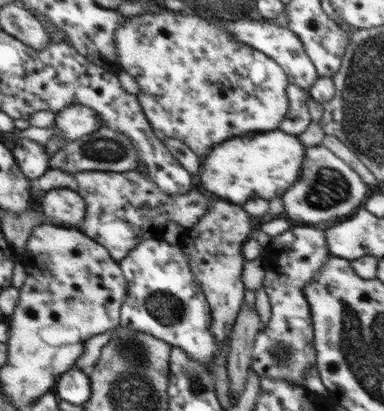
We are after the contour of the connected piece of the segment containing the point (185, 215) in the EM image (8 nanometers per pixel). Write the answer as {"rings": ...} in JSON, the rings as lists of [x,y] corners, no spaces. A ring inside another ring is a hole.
{"rings":[[[51,168],[40,178],[31,179],[34,201],[41,193],[53,188],[76,189],[76,192],[89,196],[88,216],[83,220],[83,226],[78,229],[104,245],[116,261],[127,258],[140,241],[162,240],[166,224],[170,221],[182,225],[186,230],[191,229],[200,221],[208,207],[208,198],[202,192],[198,192],[198,189],[192,188],[192,192],[170,196],[164,194],[144,172],[136,170],[126,172],[90,170],[75,174]]]}

